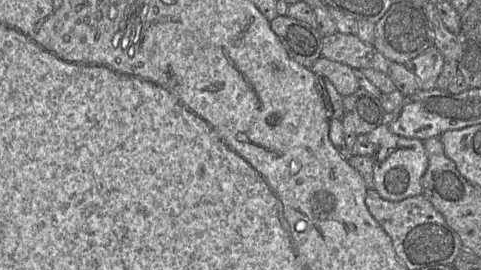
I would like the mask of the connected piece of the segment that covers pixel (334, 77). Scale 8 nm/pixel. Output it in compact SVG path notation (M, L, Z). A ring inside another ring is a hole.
M320 56L310 69L315 75L326 77L343 97L351 95L359 88L353 69L346 64Z

